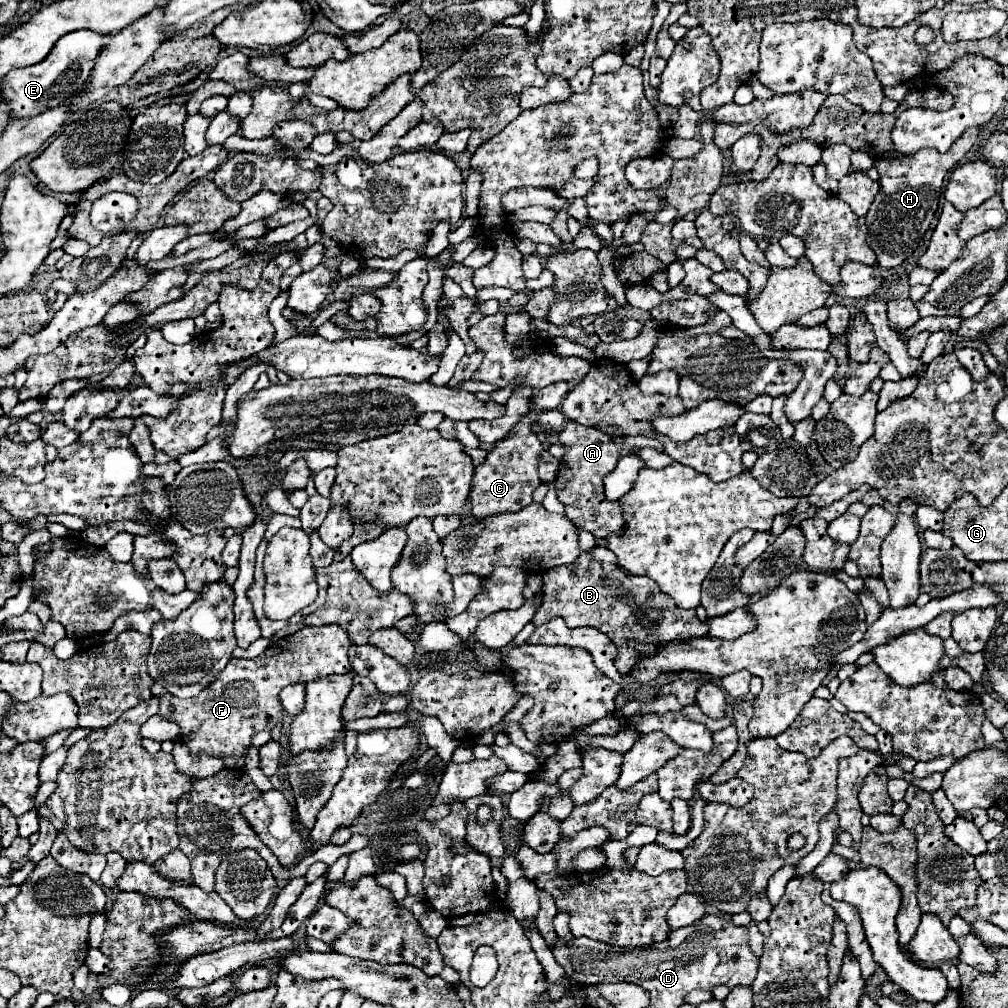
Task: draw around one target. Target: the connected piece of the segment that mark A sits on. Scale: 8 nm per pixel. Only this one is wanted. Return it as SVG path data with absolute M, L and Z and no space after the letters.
M569 422L565 430L559 432L559 442L565 446L565 456L557 472L555 488L561 504L565 506L565 516L581 530L591 532L595 538L607 538L611 532L621 534L625 520L621 516L619 502L607 502L603 494L603 478L613 470L619 460L619 448L613 438L597 428L585 428L577 422Z

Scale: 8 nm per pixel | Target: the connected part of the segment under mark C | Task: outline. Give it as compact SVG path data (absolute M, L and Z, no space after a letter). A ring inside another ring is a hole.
M531 414L523 416L523 420L513 428L513 432L505 440L495 444L495 450L487 454L485 462L475 466L471 504L473 504L473 516L477 520L483 520L491 514L501 514L501 512L519 512L533 500L531 492L541 484L537 476L537 466L543 452L543 444L535 436L531 424L533 424Z

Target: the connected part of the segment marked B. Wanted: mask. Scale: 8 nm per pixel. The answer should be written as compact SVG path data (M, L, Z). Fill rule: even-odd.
M603 546L593 548L593 552L589 552L589 556L579 556L573 564L549 568L549 572L545 572L543 604L533 618L535 628L539 628L541 624L549 622L555 616L561 616L569 628L589 626L589 628L597 628L599 632L609 636L609 640L617 646L617 652L619 652L617 670L621 674L627 674L631 664L635 664L635 660L637 660L637 652L629 646L629 640L637 640L643 644L667 644L673 640L689 640L689 638L697 638L697 636L707 636L707 626L697 618L695 610L677 608L673 598L665 596L665 592L661 592L657 582L653 582L651 578L633 576L633 574L625 572L625 568L619 566L617 556L613 552L609 552L609 548L603 548Z

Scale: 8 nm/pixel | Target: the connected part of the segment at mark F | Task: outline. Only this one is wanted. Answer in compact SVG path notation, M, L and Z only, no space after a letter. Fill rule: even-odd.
M305 626L305 628L297 630L295 634L273 640L273 644L259 658L251 658L251 660L235 660L233 658L233 660L229 660L229 664L213 680L213 684L203 688L201 694L195 696L195 698L181 700L181 698L165 692L165 688L161 688L159 684L153 686L153 696L157 696L161 700L159 714L181 726L179 738L191 748L193 754L203 750L211 756L220 757L226 768L231 769L236 765L243 765L245 751L251 744L251 736L255 732L271 730L277 722L281 722L283 708L281 708L281 702L279 702L279 692L293 682L305 684L305 682L325 678L325 676L331 676L331 674L347 674L349 668L351 668L349 658L347 658L349 646L351 646L351 640L349 640L347 632L343 632L343 628L337 628L337 626Z

